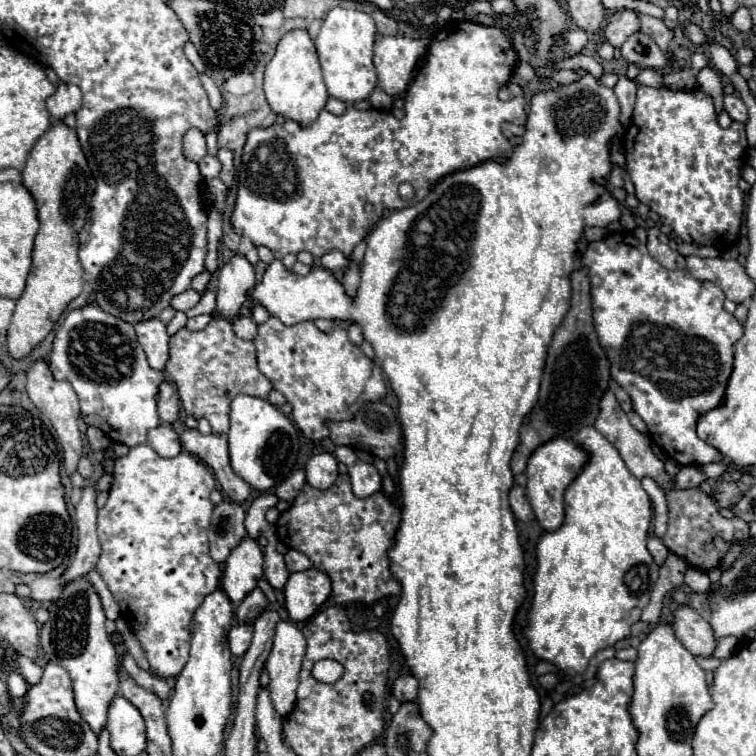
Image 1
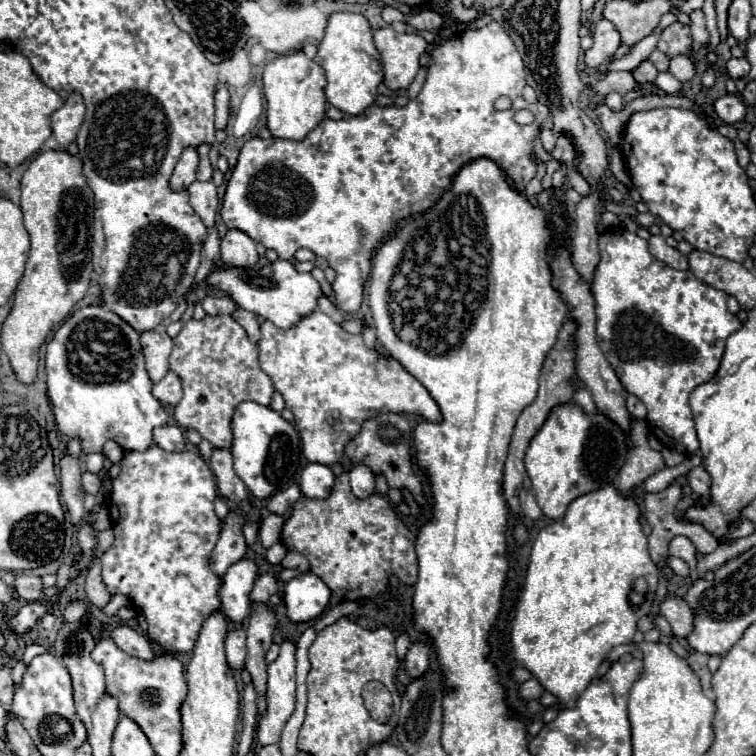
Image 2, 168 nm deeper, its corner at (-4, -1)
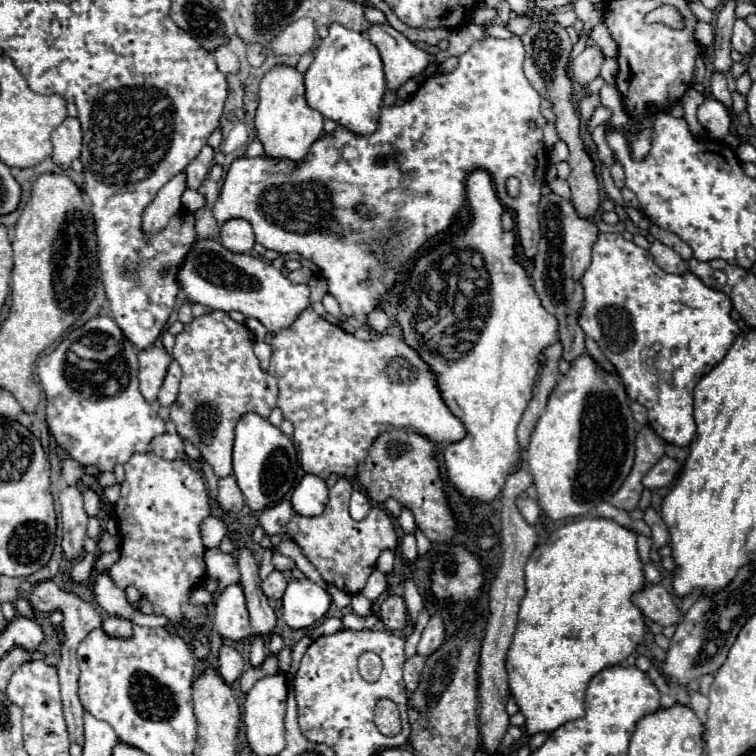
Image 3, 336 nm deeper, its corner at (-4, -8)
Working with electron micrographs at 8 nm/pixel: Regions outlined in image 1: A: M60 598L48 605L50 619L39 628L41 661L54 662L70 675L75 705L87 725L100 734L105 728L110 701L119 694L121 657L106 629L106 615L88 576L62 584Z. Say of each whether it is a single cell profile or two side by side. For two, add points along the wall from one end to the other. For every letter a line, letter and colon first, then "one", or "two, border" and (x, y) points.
A: one

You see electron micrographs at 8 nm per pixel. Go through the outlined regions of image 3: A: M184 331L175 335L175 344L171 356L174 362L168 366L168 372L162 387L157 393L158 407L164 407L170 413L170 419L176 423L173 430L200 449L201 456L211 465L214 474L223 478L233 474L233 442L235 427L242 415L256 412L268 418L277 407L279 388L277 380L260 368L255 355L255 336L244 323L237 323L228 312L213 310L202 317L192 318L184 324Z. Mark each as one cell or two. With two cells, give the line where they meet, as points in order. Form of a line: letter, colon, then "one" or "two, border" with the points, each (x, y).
A: two, border (174, 360), (181, 368), (182, 373), (177, 397), (167, 410)

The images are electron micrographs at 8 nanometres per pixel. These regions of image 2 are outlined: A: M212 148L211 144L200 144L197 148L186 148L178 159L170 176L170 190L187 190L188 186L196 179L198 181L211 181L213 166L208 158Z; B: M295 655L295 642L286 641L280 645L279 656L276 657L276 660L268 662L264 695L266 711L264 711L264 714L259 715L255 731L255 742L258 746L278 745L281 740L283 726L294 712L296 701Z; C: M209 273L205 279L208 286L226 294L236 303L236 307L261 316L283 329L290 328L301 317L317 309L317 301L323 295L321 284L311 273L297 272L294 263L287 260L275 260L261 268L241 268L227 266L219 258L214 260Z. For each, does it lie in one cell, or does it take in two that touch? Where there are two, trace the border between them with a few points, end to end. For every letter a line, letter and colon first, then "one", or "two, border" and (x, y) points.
A: two, border (196, 148), (198, 163), (195, 176), (197, 178)
B: one
C: one

